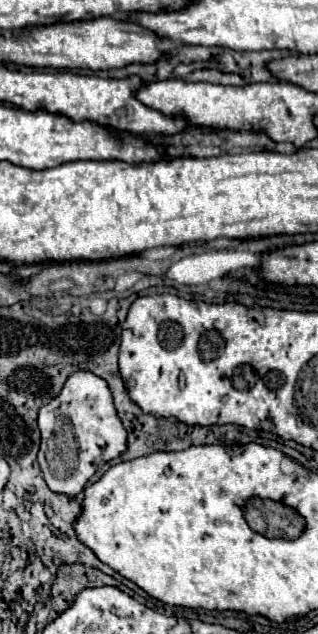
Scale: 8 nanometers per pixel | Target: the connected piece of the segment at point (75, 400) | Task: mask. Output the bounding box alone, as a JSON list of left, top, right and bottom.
[38,370,126,496]

